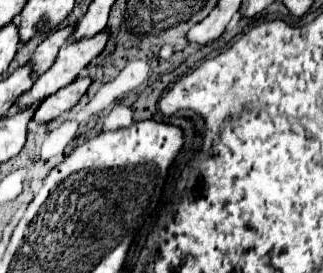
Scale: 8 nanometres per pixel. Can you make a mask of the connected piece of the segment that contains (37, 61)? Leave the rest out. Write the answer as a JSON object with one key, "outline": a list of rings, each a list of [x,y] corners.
{"outline":[[[65,26],[65,28],[59,28],[57,32],[53,32],[51,36],[47,36],[35,50],[33,54],[33,60],[29,64],[33,64],[33,72],[37,76],[41,76],[43,72],[47,72],[51,66],[53,66],[53,60],[57,58],[57,52],[59,48],[71,40],[73,36],[73,30],[75,26]]]}

